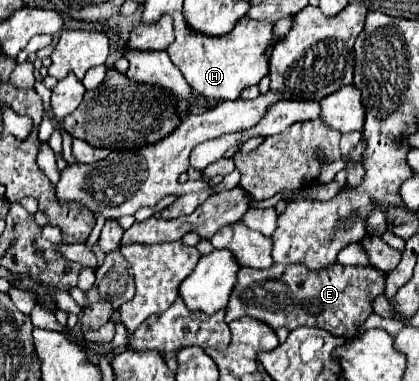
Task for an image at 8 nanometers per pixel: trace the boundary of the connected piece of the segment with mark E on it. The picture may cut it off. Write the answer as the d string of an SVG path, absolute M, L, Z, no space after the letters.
M335 263L333 267L327 267L325 271L305 271L301 265L273 265L269 269L251 269L251 267L241 267L237 273L237 283L231 291L229 303L227 303L227 313L225 313L225 323L231 323L233 319L241 319L245 315L267 323L271 329L287 327L289 331L295 327L319 327L329 331L335 337L343 339L353 339L365 319L373 313L371 301L373 297L381 295L385 291L385 273L375 269L375 267L345 267Z

